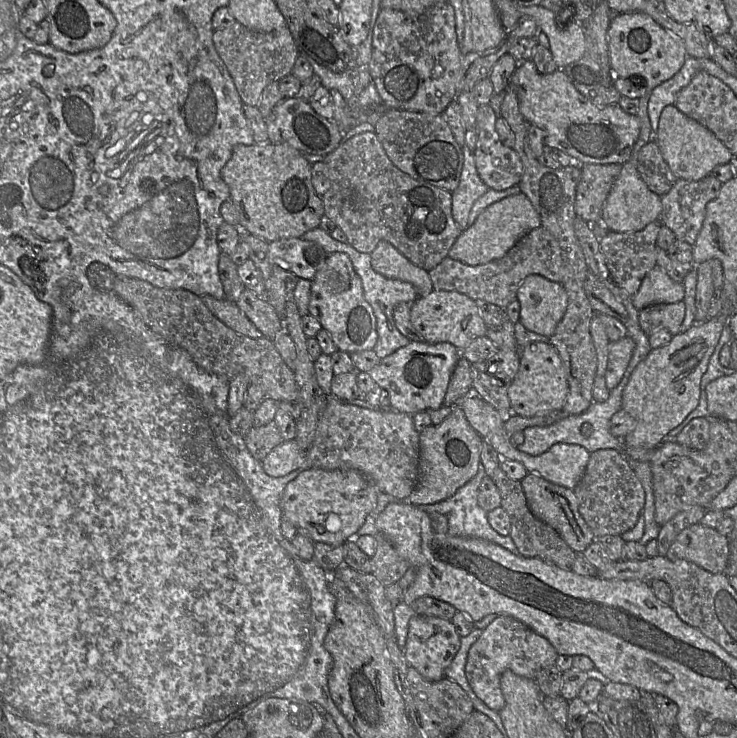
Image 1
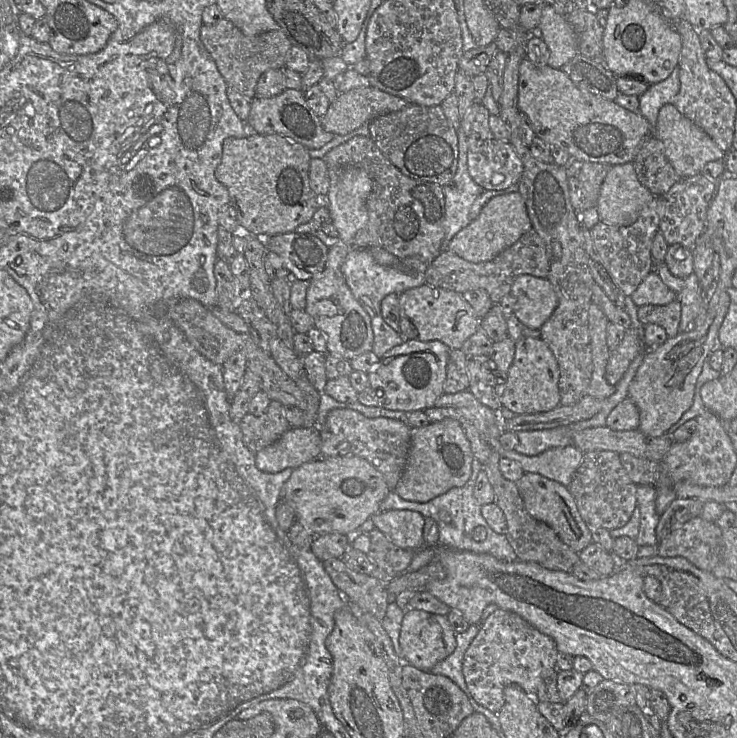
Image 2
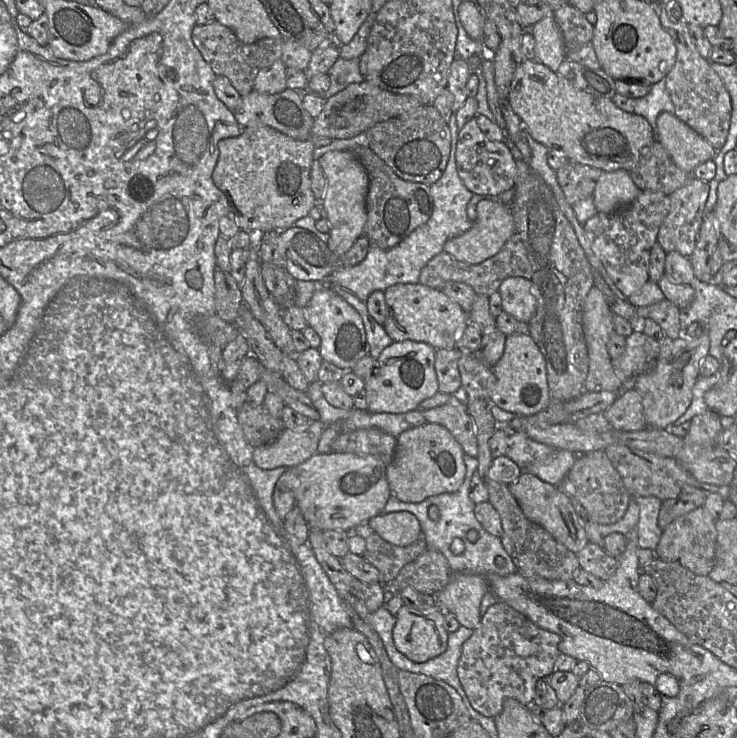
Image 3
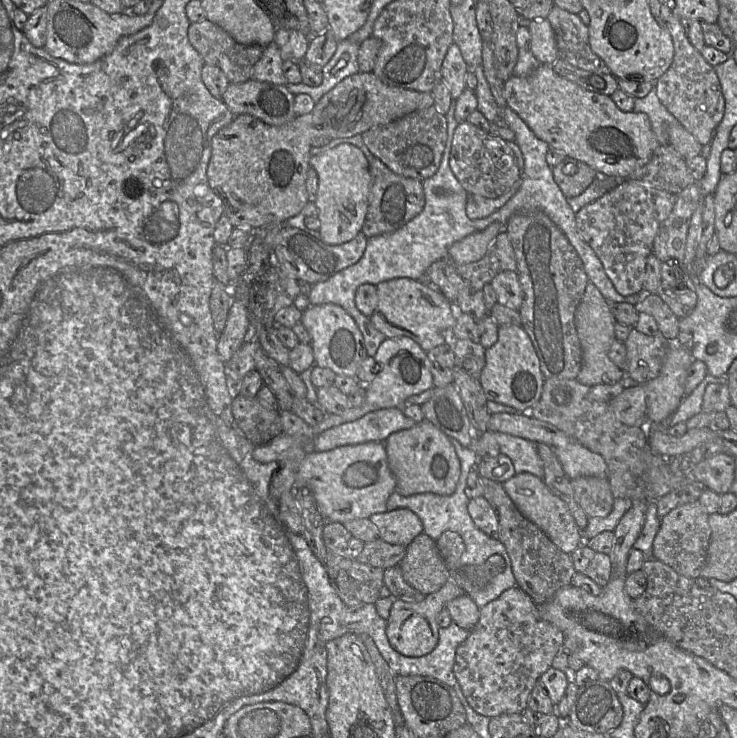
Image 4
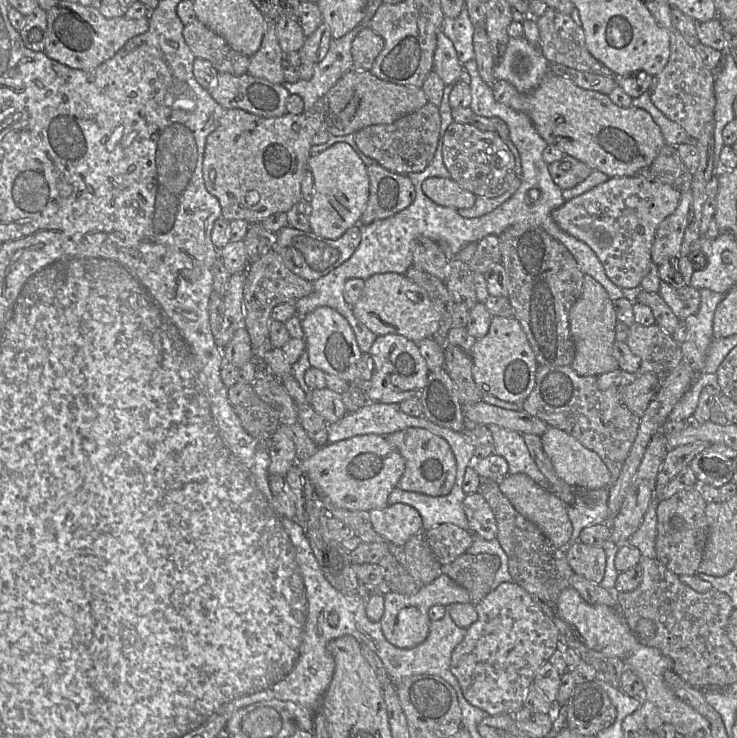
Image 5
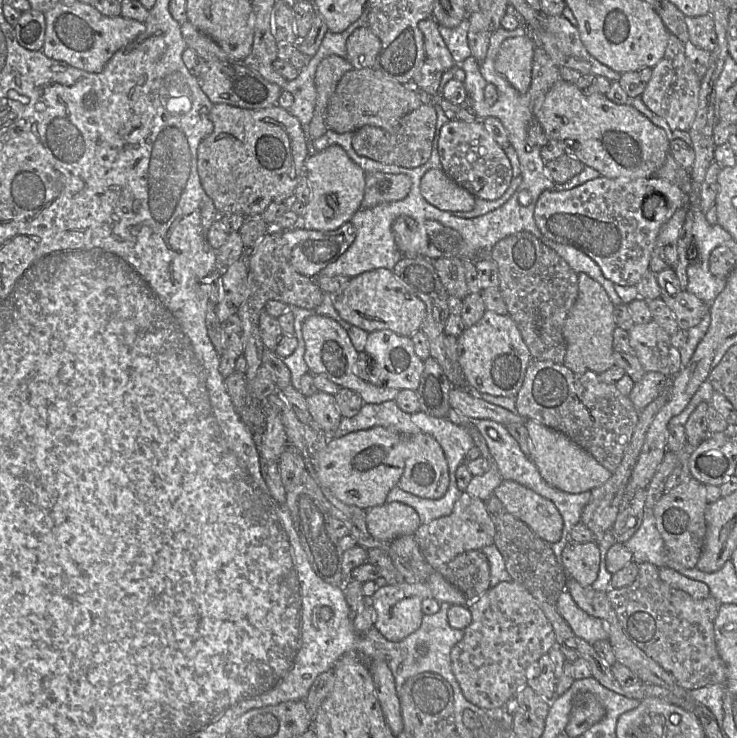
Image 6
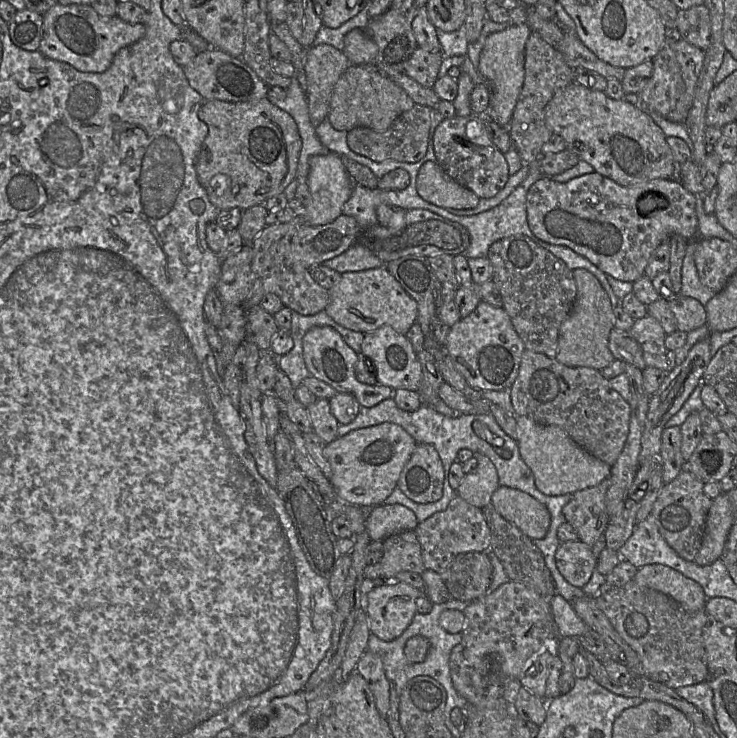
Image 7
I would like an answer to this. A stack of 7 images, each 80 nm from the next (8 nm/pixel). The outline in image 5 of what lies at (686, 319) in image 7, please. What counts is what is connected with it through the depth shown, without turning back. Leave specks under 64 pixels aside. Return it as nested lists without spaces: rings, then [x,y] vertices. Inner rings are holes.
[[[661,281],[659,295],[681,322],[699,310],[701,296],[699,290],[691,285],[672,287]]]

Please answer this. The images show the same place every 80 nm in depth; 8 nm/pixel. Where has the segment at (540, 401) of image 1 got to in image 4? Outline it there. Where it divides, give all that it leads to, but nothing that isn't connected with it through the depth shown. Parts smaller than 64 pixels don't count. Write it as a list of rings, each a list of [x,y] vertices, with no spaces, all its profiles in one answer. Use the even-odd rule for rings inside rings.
[[[498,326],[498,339],[494,345],[485,349],[485,366],[478,380],[487,400],[513,407],[520,412],[526,412],[538,403],[545,377],[541,372],[539,358],[532,341],[522,326]]]

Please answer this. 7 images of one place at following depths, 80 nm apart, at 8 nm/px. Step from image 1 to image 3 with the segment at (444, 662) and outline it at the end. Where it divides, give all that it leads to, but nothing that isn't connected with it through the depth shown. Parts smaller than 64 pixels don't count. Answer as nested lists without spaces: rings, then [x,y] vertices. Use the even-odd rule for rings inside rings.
[[[404,604],[395,616],[393,642],[409,660],[422,663],[445,652],[449,633],[444,628],[445,611],[441,607],[418,610]]]

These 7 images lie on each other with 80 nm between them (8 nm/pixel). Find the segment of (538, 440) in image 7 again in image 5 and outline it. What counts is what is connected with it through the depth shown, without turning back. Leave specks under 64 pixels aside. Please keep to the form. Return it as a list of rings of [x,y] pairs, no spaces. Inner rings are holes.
[[[549,427],[540,438],[557,475],[574,489],[593,490],[608,488],[611,485],[610,472],[599,455],[585,448],[563,430]]]

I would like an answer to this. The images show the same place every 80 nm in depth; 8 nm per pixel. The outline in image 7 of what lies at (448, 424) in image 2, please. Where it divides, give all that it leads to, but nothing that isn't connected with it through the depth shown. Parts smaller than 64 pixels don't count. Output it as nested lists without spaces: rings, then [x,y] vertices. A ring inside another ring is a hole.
[[[418,443],[405,464],[397,488],[419,504],[438,501],[443,495],[444,466],[437,450]]]

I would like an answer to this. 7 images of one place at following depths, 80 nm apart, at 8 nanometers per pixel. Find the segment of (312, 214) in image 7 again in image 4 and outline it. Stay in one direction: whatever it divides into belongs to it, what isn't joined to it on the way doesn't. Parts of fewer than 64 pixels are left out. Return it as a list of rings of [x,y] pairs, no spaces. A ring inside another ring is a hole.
[[[342,143],[318,156],[311,156],[309,162],[318,175],[314,204],[318,210],[321,239],[329,245],[349,242],[361,232],[367,214],[371,188],[367,159],[356,146]]]

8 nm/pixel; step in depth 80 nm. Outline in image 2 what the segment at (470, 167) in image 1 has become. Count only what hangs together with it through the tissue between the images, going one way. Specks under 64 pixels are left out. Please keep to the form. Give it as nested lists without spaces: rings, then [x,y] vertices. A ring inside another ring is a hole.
[[[468,110],[457,128],[458,168],[451,184],[443,186],[445,200],[445,243],[468,226],[472,204],[485,190],[471,178],[467,167],[468,137],[474,121],[472,110]]]

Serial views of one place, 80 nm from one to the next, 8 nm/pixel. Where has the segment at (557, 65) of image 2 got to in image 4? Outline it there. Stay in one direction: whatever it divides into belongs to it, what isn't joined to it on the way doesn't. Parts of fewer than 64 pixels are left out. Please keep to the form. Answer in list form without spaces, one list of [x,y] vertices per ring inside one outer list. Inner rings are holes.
[[[547,19],[529,21],[530,50],[542,65],[552,65],[559,59],[554,31]]]

